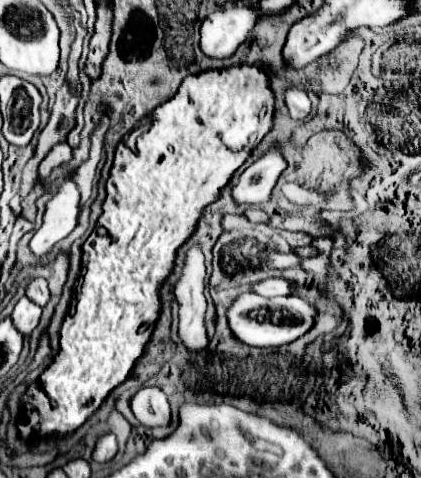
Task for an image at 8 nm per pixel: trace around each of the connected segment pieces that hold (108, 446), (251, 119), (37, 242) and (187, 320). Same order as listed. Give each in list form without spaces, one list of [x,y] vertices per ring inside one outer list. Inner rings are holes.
[[[110,433],[110,435],[104,435],[98,443],[96,443],[96,449],[94,449],[94,455],[92,459],[94,461],[110,461],[118,451],[118,443],[116,443],[116,437]]]
[[[242,63],[242,65],[232,65],[228,69],[208,69],[208,71],[200,71],[198,75],[192,75],[192,77],[186,77],[178,89],[178,93],[158,105],[158,109],[154,109],[150,115],[146,115],[142,121],[136,123],[134,131],[128,135],[130,139],[130,147],[126,145],[120,145],[116,149],[116,161],[112,165],[112,171],[110,171],[110,177],[106,181],[106,199],[104,199],[104,213],[100,215],[98,223],[96,223],[96,229],[90,233],[90,237],[84,241],[82,245],[82,271],[80,271],[80,285],[74,287],[74,293],[72,293],[72,301],[70,301],[70,309],[68,309],[68,315],[64,317],[64,323],[62,323],[62,331],[60,331],[60,349],[58,353],[54,355],[54,361],[42,371],[42,375],[38,377],[36,381],[36,387],[40,389],[42,397],[40,397],[40,403],[34,407],[34,409],[22,409],[22,413],[18,415],[18,429],[20,429],[20,435],[24,439],[24,435],[28,435],[28,429],[36,429],[36,437],[38,439],[50,439],[50,437],[64,437],[64,435],[70,435],[74,433],[78,427],[82,427],[90,415],[94,415],[94,411],[100,409],[100,405],[104,403],[104,399],[110,395],[112,389],[116,389],[130,373],[132,365],[136,363],[136,359],[142,355],[150,335],[152,335],[152,329],[154,329],[154,323],[158,319],[158,311],[160,311],[160,301],[158,301],[158,289],[162,285],[162,281],[168,277],[168,273],[172,271],[172,265],[174,265],[174,257],[176,257],[176,249],[192,235],[200,215],[202,215],[202,209],[216,201],[218,195],[220,195],[220,189],[230,181],[232,173],[250,157],[250,153],[258,147],[258,143],[270,133],[272,125],[274,125],[274,113],[276,113],[276,107],[274,107],[274,93],[270,89],[270,81],[268,81],[268,75],[264,73],[262,65],[254,63],[254,65],[248,65],[248,63]]]
[[[70,173],[58,187],[56,195],[48,199],[42,227],[34,233],[30,241],[30,251],[38,257],[46,255],[60,239],[64,239],[78,221],[80,213],[80,189],[74,183],[74,173]]]
[[[194,243],[186,251],[182,275],[174,289],[176,301],[180,305],[178,337],[190,353],[200,353],[208,347],[208,337],[204,329],[206,313],[204,275],[206,275],[204,255],[200,251],[200,243]]]

